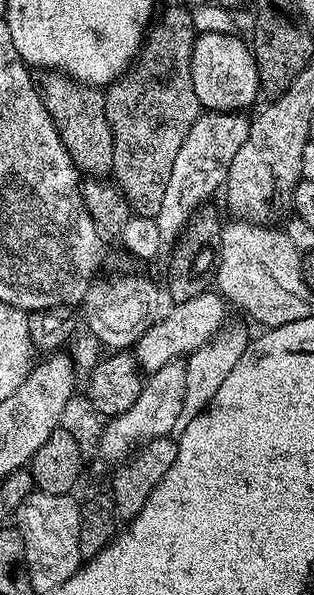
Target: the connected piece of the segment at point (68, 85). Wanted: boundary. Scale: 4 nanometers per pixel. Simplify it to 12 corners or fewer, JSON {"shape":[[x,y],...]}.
{"shape":[[60,71],[34,82],[88,177],[111,176],[104,91]]}

